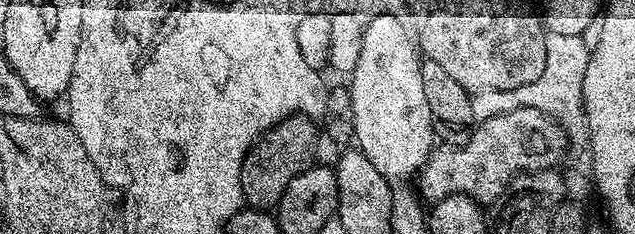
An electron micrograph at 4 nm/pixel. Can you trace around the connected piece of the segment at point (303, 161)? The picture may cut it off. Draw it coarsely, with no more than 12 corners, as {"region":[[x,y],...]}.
{"region":[[319,125],[271,127],[241,168],[244,204],[272,210],[314,164]]}

